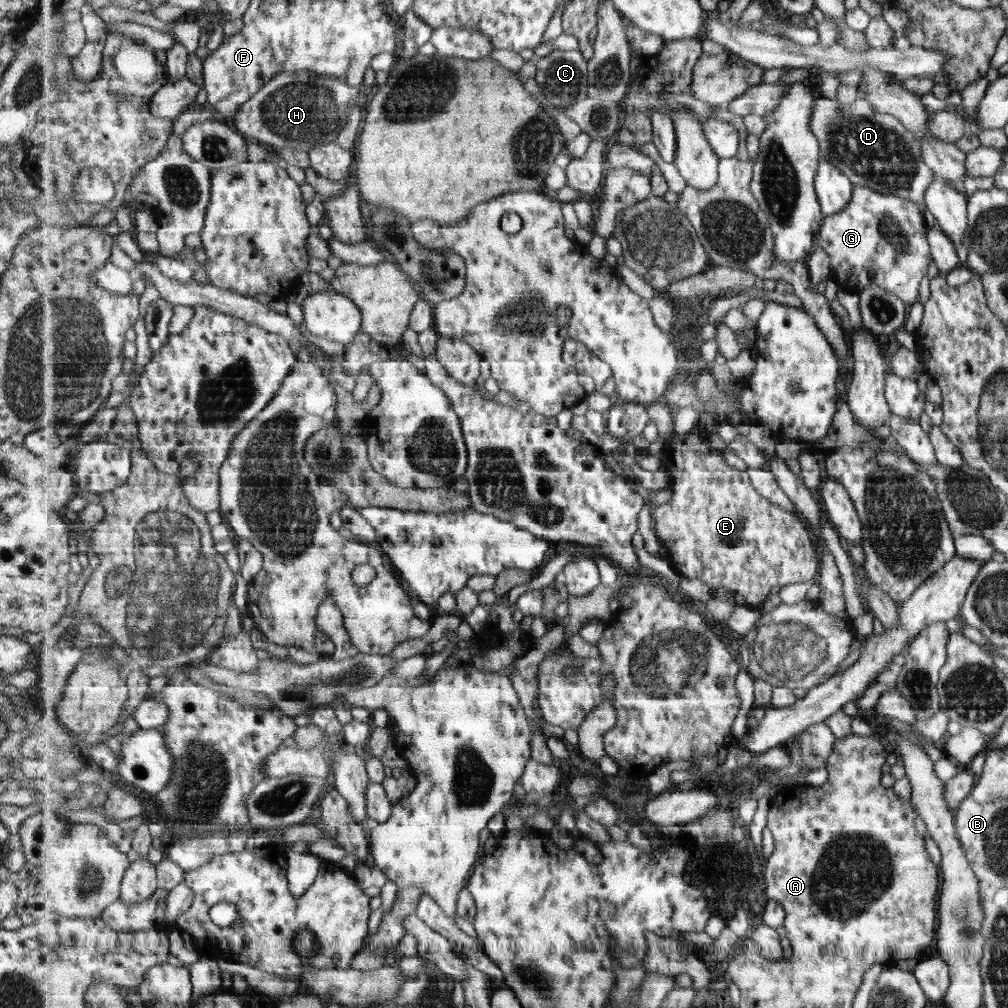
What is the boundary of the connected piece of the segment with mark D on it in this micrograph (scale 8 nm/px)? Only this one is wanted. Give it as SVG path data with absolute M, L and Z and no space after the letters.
M821 96L815 100L815 107L811 113L811 130L820 142L823 158L827 158L833 166L841 168L854 186L865 186L883 195L906 199L917 204L918 208L924 206L924 195L927 186L933 180L933 173L922 160L922 148L918 144L917 137L912 136L911 130L896 116L877 111L871 100L865 98L858 97L853 103L843 104L836 98L829 99Z

